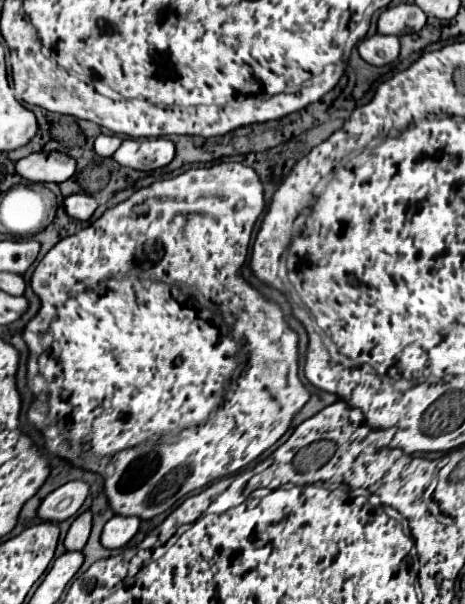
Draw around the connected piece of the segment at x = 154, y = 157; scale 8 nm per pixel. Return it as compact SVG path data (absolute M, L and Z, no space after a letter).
M166 137L124 139L112 157L122 167L136 171L154 171L166 167L174 159L174 143Z

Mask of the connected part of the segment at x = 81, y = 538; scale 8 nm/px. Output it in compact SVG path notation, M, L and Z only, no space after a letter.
M84 511L80 513L74 523L70 525L70 531L64 539L64 545L68 551L82 551L86 541L88 541L88 535L90 535L90 527L92 527L92 513L90 511Z

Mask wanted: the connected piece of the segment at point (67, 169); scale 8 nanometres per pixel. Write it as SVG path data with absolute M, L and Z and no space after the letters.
M44 151L20 159L16 171L34 183L62 183L74 175L76 161L62 151Z

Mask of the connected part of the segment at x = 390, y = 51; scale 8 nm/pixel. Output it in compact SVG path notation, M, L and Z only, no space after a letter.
M374 35L358 45L358 53L370 65L388 65L400 53L400 39L390 35Z

